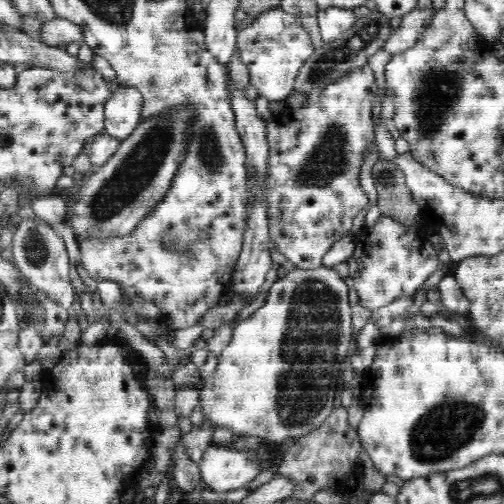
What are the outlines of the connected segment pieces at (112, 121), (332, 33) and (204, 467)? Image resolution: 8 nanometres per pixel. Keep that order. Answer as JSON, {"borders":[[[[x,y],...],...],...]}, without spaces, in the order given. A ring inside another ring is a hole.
{"borders":[[[[120,85],[106,101],[102,131],[120,140],[128,138],[141,121],[142,102],[143,93],[139,88]]],[[[338,7],[320,10],[316,14],[316,18],[318,19],[320,37],[322,37],[324,45],[340,38],[346,30],[354,26],[358,19],[352,9]]],[[[208,445],[204,449],[204,454],[199,463],[201,480],[207,485],[208,489],[215,491],[227,491],[244,486],[247,482],[254,479],[260,470],[260,459],[255,454],[247,450],[232,449],[230,447],[220,447],[219,445]]]]}

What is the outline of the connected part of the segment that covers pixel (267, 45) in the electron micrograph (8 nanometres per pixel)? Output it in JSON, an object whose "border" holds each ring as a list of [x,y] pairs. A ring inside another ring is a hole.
{"border":[[[279,6],[256,17],[250,26],[237,35],[239,59],[249,68],[249,81],[269,101],[285,99],[295,90],[295,78],[302,65],[315,50],[308,32],[298,25],[296,15],[284,11]]]}

